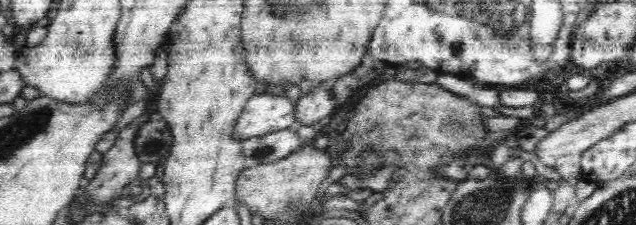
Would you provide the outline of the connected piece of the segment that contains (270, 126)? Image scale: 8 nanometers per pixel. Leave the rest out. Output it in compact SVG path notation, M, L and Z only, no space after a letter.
M252 95L239 116L234 138L245 141L271 131L294 127L295 120L296 110L288 96Z

